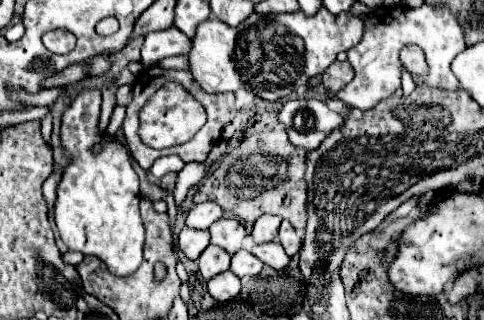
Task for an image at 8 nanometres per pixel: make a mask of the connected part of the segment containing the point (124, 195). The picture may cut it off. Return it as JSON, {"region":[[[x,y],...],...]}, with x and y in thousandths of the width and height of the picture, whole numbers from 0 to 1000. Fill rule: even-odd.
{"region":[[[171,278],[126,366],[126,459],[147,503],[118,578],[114,697],[143,778],[196,797],[217,822],[225,853],[262,866],[295,816],[300,716],[287,672],[287,553],[271,522],[262,459],[205,409],[205,347],[209,284]],[[196,453],[209,453],[205,478],[192,472]]]}

